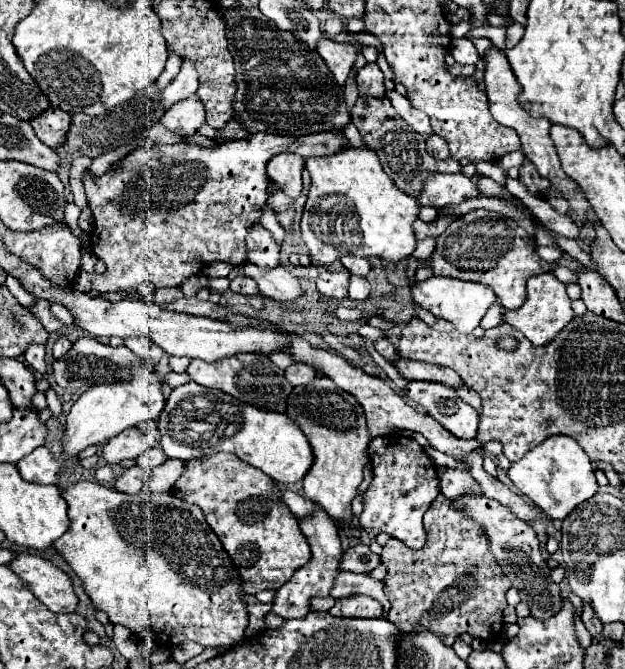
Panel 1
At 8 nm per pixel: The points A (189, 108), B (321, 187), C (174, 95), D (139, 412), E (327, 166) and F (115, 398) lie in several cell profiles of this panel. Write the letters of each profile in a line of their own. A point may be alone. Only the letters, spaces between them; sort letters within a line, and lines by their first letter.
A
B E
C
D F

